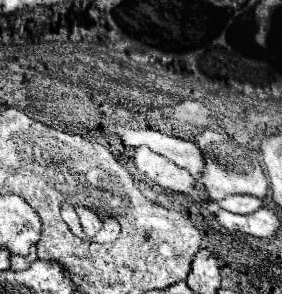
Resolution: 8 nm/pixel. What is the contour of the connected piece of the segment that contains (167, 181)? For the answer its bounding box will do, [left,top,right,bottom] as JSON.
[136,151,196,193]

